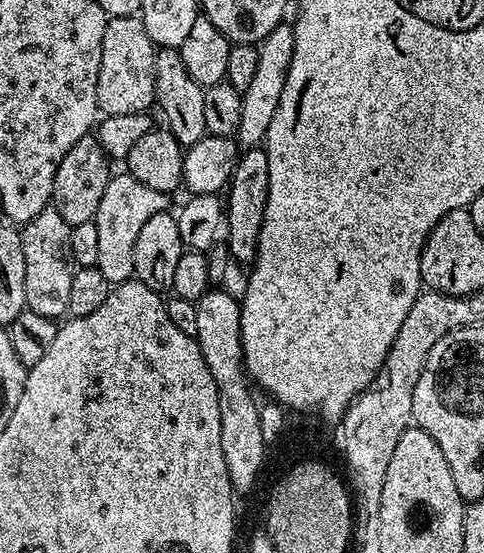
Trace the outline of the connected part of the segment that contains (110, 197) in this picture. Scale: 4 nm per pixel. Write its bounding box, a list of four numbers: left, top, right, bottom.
[93,171,170,286]

